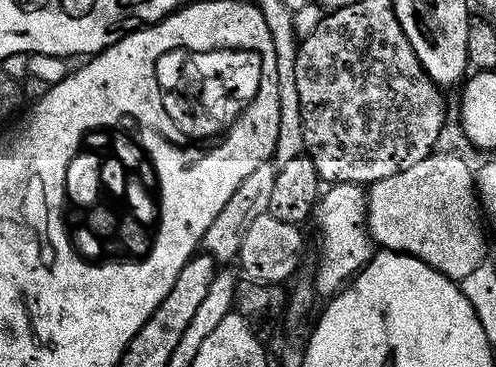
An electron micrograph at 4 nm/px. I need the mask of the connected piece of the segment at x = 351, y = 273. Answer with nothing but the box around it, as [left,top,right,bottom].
[314,182,374,296]

